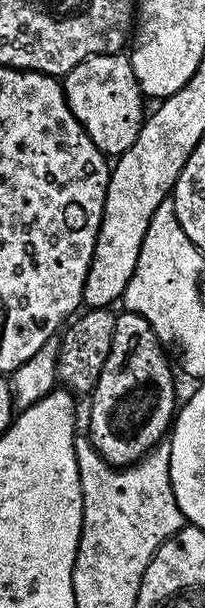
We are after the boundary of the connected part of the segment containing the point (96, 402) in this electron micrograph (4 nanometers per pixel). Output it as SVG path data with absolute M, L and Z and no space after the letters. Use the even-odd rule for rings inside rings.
M129 310L117 313L108 362L104 362L104 370L100 370L100 378L88 396L88 439L109 464L137 464L143 456L159 447L171 431L176 415L174 372L165 350L163 341L143 316Z

